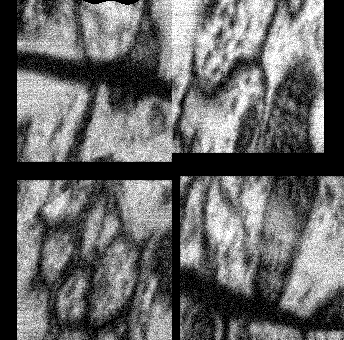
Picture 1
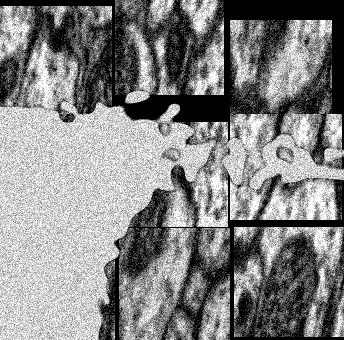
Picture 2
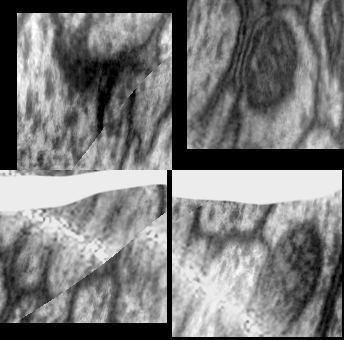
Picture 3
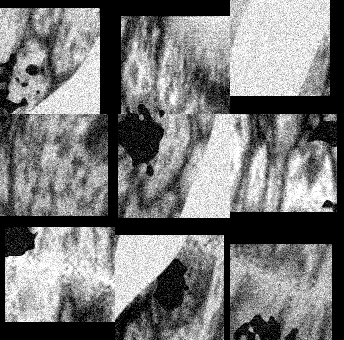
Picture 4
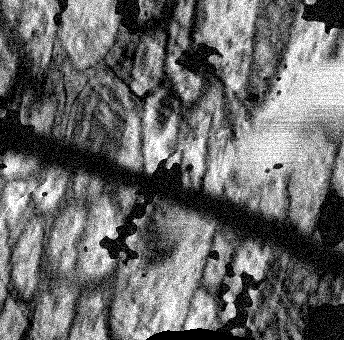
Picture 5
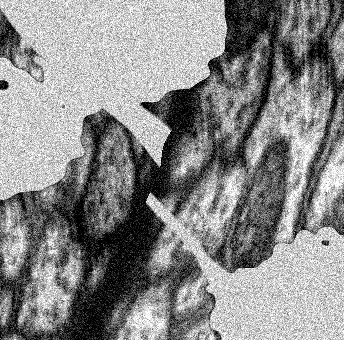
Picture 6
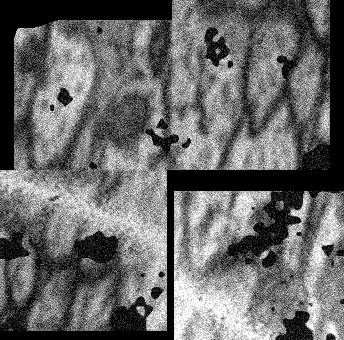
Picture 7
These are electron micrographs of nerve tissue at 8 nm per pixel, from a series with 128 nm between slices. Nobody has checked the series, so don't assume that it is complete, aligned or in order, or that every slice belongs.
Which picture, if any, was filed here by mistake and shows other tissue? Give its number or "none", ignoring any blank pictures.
none

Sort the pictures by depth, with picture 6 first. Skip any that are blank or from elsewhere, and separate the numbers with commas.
6, 4, 7, 3, 2, 5, 1

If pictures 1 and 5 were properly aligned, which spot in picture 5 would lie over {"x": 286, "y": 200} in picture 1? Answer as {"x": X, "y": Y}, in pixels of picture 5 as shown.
{"x": 276, "y": 27}

